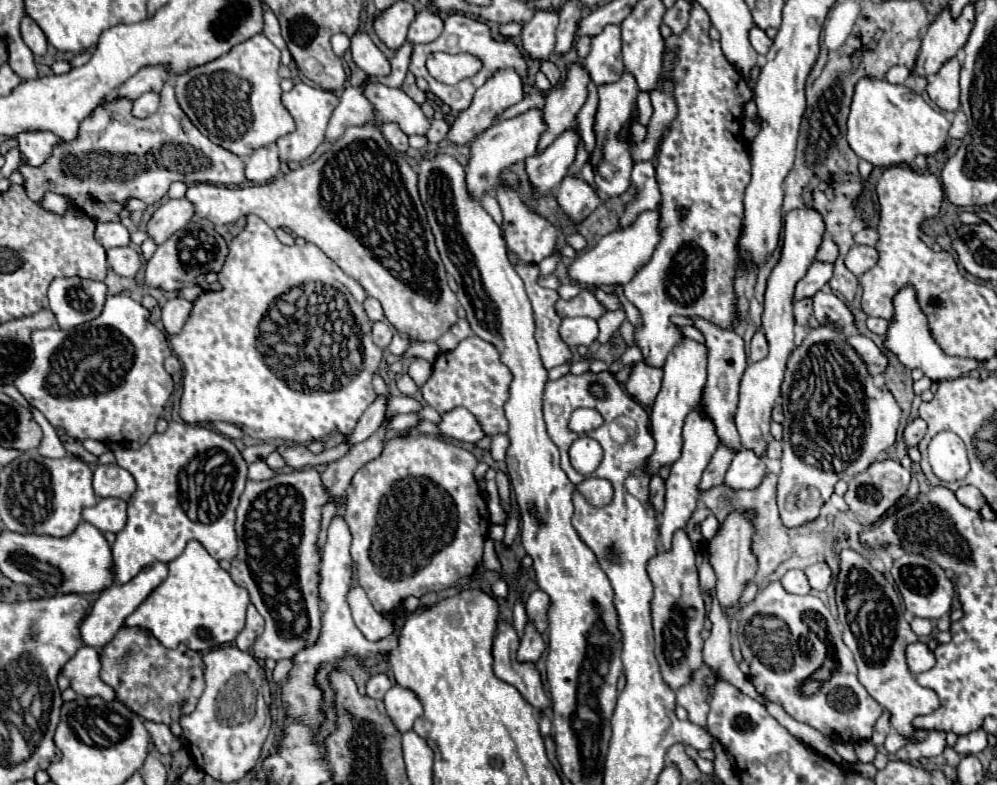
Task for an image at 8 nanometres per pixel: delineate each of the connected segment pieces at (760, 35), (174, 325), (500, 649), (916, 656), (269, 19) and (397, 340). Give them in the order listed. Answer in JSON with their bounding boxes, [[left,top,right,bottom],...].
[[749,27,773,55],[163,297,193,335],[493,619,551,711],[907,643,935,675],[263,11,285,49],[390,334,409,356]]

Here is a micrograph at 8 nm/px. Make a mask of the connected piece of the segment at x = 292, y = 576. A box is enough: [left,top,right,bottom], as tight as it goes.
[231,467,345,659]

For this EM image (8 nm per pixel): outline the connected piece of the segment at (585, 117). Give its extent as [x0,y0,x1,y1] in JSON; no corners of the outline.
[577,83,599,151]

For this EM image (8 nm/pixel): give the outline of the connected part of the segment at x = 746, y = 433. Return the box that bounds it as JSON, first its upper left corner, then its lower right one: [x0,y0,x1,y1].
[735,209,825,457]

